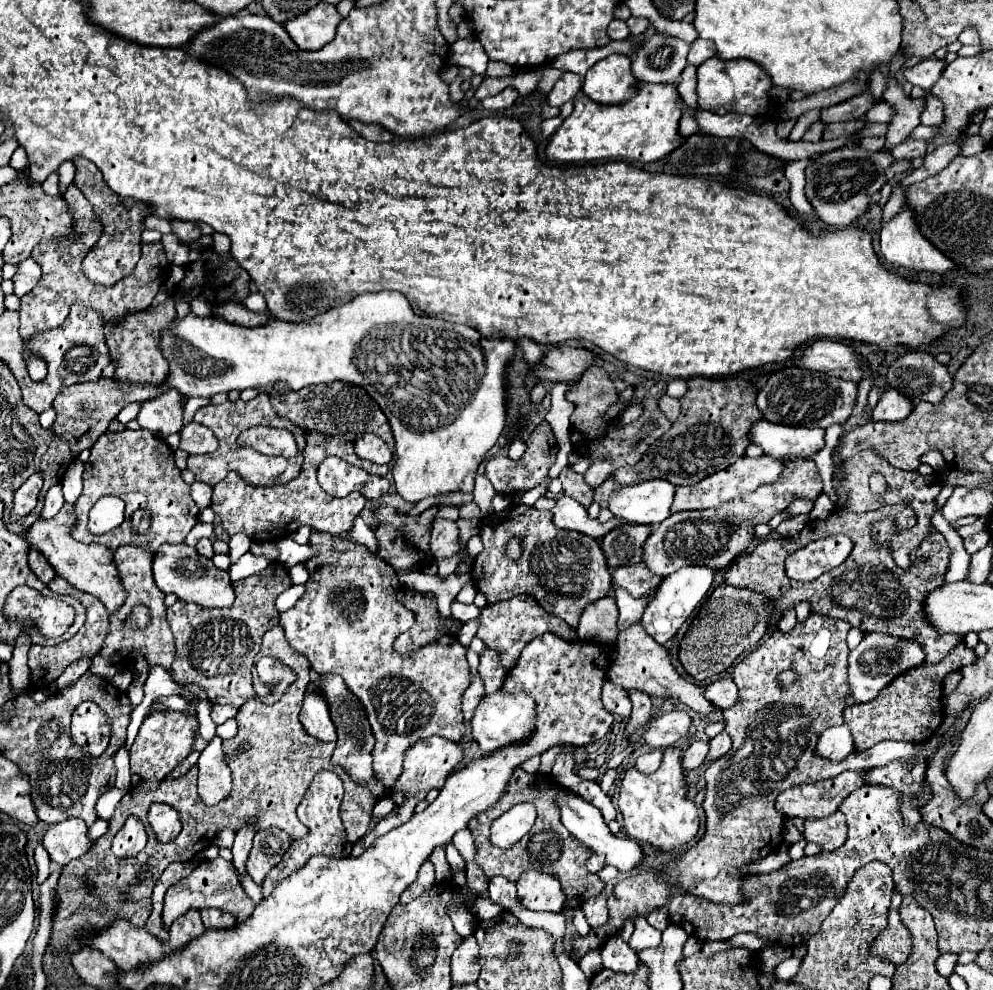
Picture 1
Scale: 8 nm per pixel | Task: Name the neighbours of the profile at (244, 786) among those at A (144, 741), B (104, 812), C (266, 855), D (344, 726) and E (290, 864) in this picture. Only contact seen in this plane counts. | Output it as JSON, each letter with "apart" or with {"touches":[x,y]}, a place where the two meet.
{"A":{"touches":[146,788]},"B":{"touches":[117,805]},"C":{"touches":[279,828]},"D":{"touches":[350,775]},"E":{"touches":[338,808]}}

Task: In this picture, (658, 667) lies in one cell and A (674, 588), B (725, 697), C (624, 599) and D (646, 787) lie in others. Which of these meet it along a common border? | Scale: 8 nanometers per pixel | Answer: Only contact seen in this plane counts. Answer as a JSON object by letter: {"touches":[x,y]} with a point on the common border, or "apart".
{"A":{"touches":[649,634]},"B":{"touches":[707,699]},"C":{"touches":[629,625]},"D":"apart"}

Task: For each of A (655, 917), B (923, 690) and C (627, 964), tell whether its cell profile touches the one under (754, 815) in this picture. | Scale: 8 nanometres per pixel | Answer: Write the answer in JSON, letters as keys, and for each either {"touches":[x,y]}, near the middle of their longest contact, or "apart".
{"A":{"touches":[654,909]},"B":{"touches":[884,741]},"C":{"touches":[609,939]}}

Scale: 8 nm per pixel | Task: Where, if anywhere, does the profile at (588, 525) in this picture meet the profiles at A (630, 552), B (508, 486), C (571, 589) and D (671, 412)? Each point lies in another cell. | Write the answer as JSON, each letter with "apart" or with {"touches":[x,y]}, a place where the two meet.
{"A":{"touches":[613,528]},"B":"apart","C":{"touches":[570,528]},"D":"apart"}

